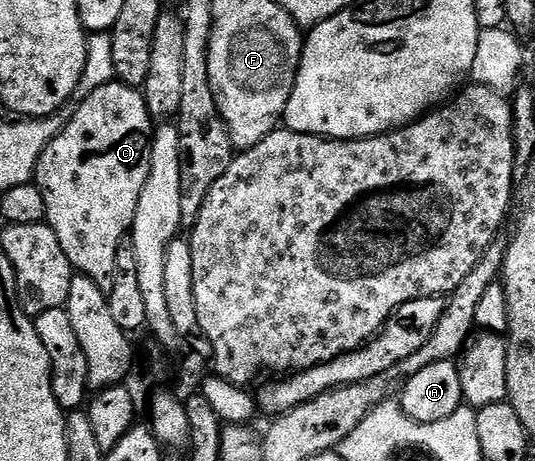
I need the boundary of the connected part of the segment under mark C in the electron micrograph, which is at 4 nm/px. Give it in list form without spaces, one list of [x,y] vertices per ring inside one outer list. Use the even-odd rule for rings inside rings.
[[[118,80],[105,84],[93,92],[89,92],[82,100],[84,102],[72,112],[71,119],[69,117],[66,119],[63,129],[48,144],[45,152],[41,152],[41,156],[37,160],[37,168],[35,169],[33,181],[35,187],[41,192],[41,196],[45,196],[45,212],[47,213],[45,221],[48,226],[53,228],[53,232],[57,232],[57,240],[61,244],[61,249],[65,251],[65,256],[69,260],[72,271],[75,274],[85,275],[89,280],[96,282],[102,290],[109,292],[113,288],[113,276],[117,268],[117,252],[124,245],[125,239],[131,233],[131,225],[137,216],[137,200],[141,200],[141,188],[145,188],[145,180],[149,180],[151,139],[155,136],[157,126],[149,112],[147,100],[143,96],[142,89],[127,86]]]

